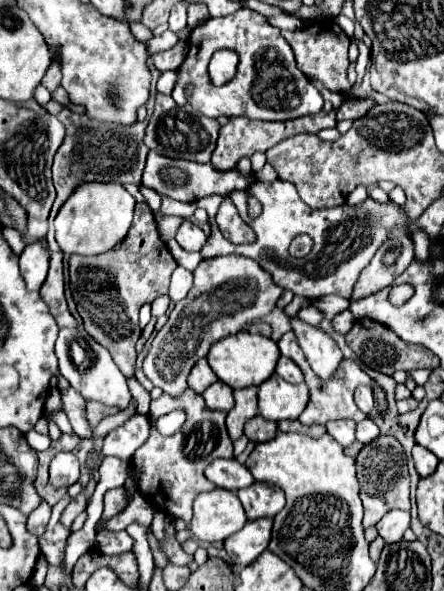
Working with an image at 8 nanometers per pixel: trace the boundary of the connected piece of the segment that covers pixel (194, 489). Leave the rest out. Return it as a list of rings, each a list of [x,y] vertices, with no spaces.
[[[187,388],[187,392],[179,398],[171,398],[163,394],[157,400],[151,400],[151,418],[159,418],[163,414],[169,414],[171,410],[183,410],[187,414],[185,424],[179,432],[171,436],[163,436],[157,430],[151,430],[149,438],[143,446],[137,448],[137,454],[133,454],[131,466],[137,466],[137,472],[141,474],[137,486],[139,492],[147,498],[149,504],[163,508],[163,512],[171,520],[191,520],[191,504],[193,498],[201,492],[209,492],[215,486],[205,478],[203,470],[215,460],[215,458],[231,458],[233,456],[233,442],[225,428],[225,412],[209,410],[201,398],[201,394]]]

